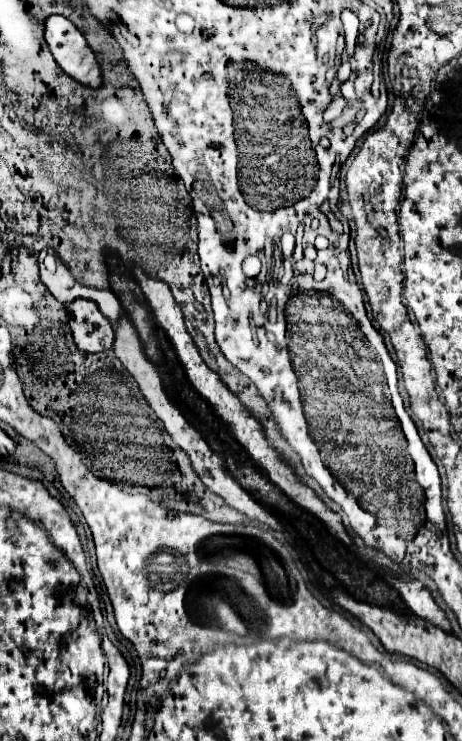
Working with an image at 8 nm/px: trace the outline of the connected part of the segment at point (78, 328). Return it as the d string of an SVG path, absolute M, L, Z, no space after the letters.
M79 298L69 304L69 328L73 332L73 340L75 340L77 348L83 352L103 352L113 346L115 332L111 328L111 322L99 312L99 308L93 300Z

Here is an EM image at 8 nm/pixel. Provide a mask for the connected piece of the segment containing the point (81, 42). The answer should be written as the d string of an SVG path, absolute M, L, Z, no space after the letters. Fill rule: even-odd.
M49 16L45 22L45 40L55 56L55 62L77 82L99 88L101 86L101 66L87 46L81 30L63 16Z

